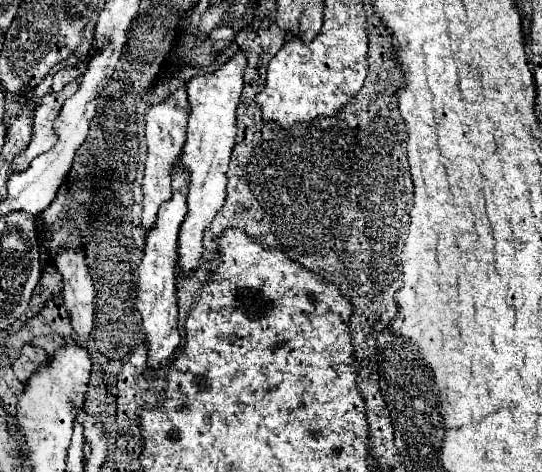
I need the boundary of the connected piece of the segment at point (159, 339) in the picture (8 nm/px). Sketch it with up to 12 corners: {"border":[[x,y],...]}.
{"border":[[173,165],[173,197],[147,231],[137,309],[149,377],[179,347],[177,249],[189,171]]}

